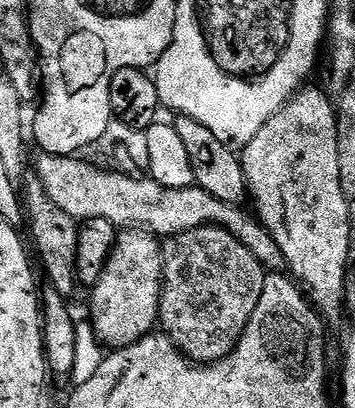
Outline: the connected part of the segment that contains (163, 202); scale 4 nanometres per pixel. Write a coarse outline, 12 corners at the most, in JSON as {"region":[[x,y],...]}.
{"region":[[36,155],[33,172],[77,222],[105,218],[156,238],[223,228],[284,267],[275,239],[242,207],[197,186],[78,155]]}

